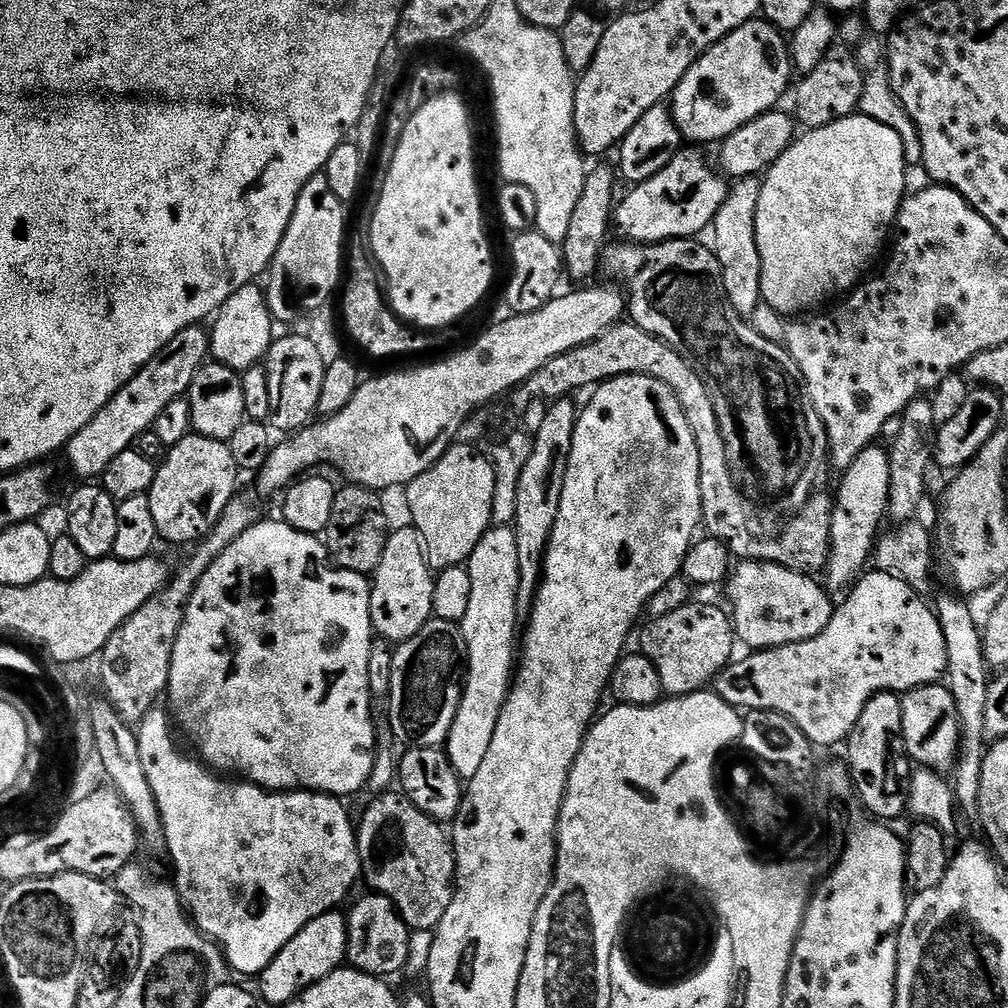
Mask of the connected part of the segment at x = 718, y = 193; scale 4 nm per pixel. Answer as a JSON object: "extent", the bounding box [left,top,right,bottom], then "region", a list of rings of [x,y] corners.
{"extent":[614,151,729,246],"region":[[[679,151],[671,162],[648,181],[629,187],[629,192],[619,197],[614,208],[614,228],[625,236],[625,241],[640,246],[661,244],[663,240],[686,240],[699,237],[700,231],[711,229],[712,221],[726,202],[729,181],[715,167],[713,169],[696,152]]]}

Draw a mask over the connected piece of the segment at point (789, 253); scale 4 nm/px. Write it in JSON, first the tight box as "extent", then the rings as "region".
{"extent":[756,114,906,318],"region":[[[853,114],[834,122],[830,126],[814,128],[803,133],[805,136],[792,141],[781,156],[771,164],[771,167],[763,173],[761,183],[761,197],[758,198],[756,216],[756,237],[758,238],[758,254],[762,262],[762,294],[761,301],[768,304],[780,313],[784,318],[796,318],[801,314],[811,313],[819,309],[827,296],[832,296],[835,292],[847,293],[865,279],[864,271],[868,268],[868,263],[886,248],[886,241],[893,231],[896,223],[896,216],[900,212],[900,201],[906,195],[904,189],[904,151],[902,150],[902,138],[890,130],[890,126],[882,126],[882,122],[874,122],[874,118]]]}

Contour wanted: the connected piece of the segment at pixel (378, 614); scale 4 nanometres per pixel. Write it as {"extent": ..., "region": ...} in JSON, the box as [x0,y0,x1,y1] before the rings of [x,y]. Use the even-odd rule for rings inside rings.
{"extent":[371,527,434,642],"region":[[[415,527],[400,528],[391,533],[386,542],[386,550],[382,550],[382,562],[378,562],[374,575],[371,577],[372,626],[377,637],[389,642],[403,642],[414,638],[426,622],[433,619],[432,603],[434,602],[434,572],[428,567],[428,558],[424,554],[424,545]]]}

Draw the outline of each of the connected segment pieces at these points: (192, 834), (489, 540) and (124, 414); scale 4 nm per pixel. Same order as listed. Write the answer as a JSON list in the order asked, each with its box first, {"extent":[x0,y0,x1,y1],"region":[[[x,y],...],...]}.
[{"extent":[138,710,361,977],"region":[[[153,710],[149,712],[145,720],[141,720],[138,725],[138,735],[140,737],[140,749],[142,750],[142,766],[146,766],[146,778],[150,782],[150,790],[154,790],[154,798],[158,802],[158,810],[162,814],[164,823],[164,842],[167,855],[172,855],[172,864],[176,867],[176,880],[174,887],[180,894],[181,901],[186,905],[191,919],[197,928],[208,937],[215,940],[220,945],[224,957],[228,960],[228,965],[234,972],[240,972],[246,977],[259,977],[266,966],[314,918],[322,914],[333,911],[348,896],[348,891],[355,886],[356,880],[361,879],[360,870],[360,847],[356,841],[357,829],[354,827],[354,820],[348,817],[348,812],[344,809],[343,799],[328,796],[324,792],[306,792],[297,790],[295,792],[269,792],[266,788],[260,788],[251,782],[233,782],[228,778],[221,778],[215,771],[209,770],[195,755],[187,756],[184,752],[176,749],[176,740],[172,737],[174,724],[169,713],[164,710]]]},{"extent":[446,530,520,778],"region":[[[490,530],[475,547],[466,567],[470,574],[470,606],[462,622],[468,647],[466,679],[446,751],[458,775],[471,778],[478,774],[478,766],[482,766],[486,750],[490,750],[490,738],[494,738],[494,726],[498,726],[500,711],[514,676],[514,657],[518,652],[516,595],[520,577],[515,538],[502,530]]]},{"extent":[66,326,210,482],"region":[[[193,326],[174,334],[154,358],[144,367],[126,386],[118,390],[118,394],[74,438],[66,445],[68,460],[72,468],[84,482],[92,482],[103,477],[106,466],[118,458],[125,450],[135,445],[136,440],[144,432],[149,431],[158,418],[158,413],[167,406],[169,402],[181,399],[187,393],[198,370],[203,368],[210,356],[210,336],[203,327]]]}]

